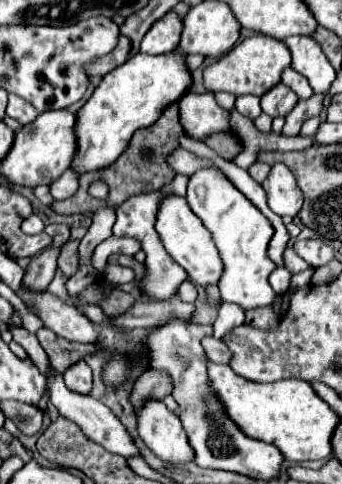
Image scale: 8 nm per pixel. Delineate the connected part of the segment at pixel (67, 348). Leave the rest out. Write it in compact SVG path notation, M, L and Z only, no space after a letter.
M41 328L37 332L37 340L41 342L41 346L49 352L49 360L55 366L55 370L59 370L61 374L71 368L73 364L77 364L81 358L101 352L103 346L101 344L79 344L79 342L67 342L63 338L59 338L55 332L51 332L49 328Z

